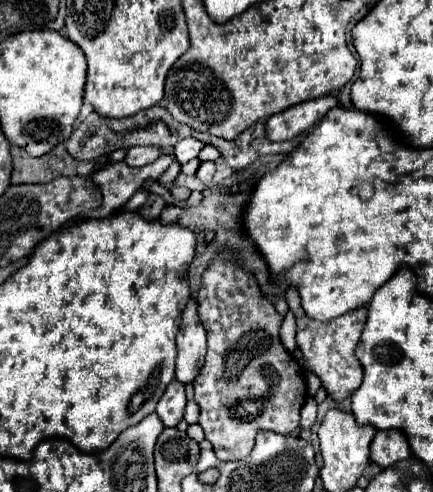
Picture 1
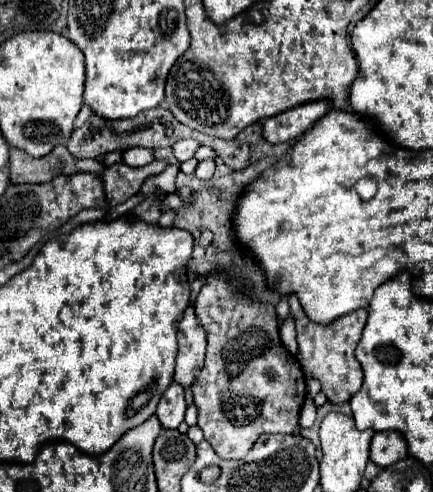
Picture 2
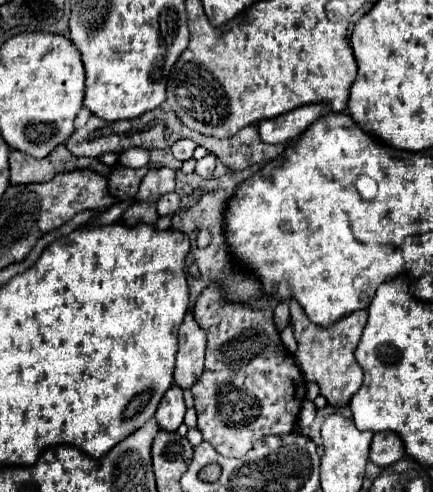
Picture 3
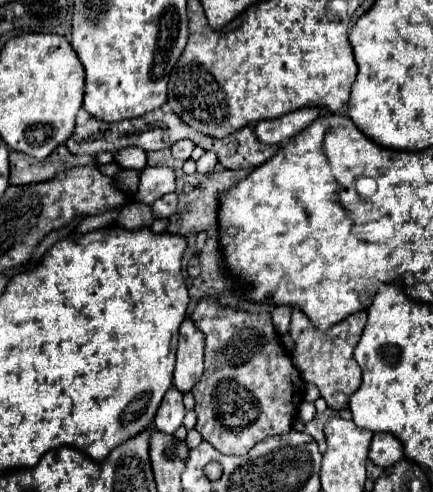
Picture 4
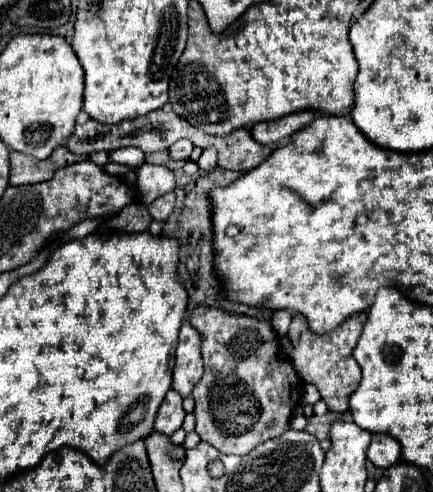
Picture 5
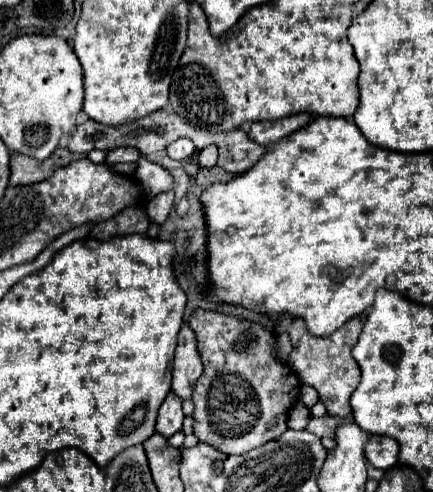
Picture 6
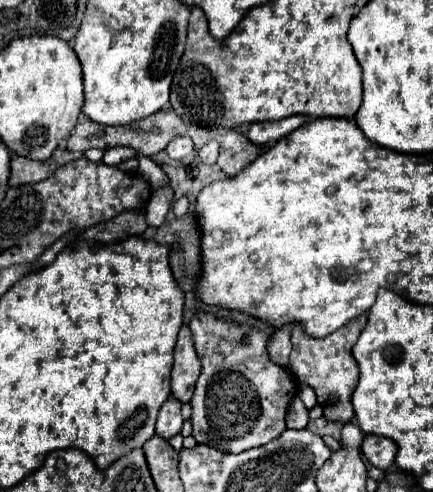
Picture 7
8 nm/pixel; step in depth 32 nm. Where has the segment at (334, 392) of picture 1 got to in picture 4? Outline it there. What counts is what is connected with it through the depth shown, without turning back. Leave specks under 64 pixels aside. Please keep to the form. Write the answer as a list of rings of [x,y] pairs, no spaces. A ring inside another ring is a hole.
[[[292,306],[292,322],[290,322],[290,334],[296,342],[296,348],[292,352],[292,360],[294,366],[300,370],[302,378],[306,382],[312,382],[320,388],[320,396],[328,402],[330,408],[340,410],[348,406],[348,398],[360,388],[360,380],[362,380],[362,372],[360,366],[356,364],[352,352],[362,336],[366,324],[366,312],[356,312],[348,318],[344,318],[342,322],[338,322],[336,326],[332,326],[332,330],[320,332],[318,328],[314,328],[308,318],[304,316],[304,312],[296,306]]]

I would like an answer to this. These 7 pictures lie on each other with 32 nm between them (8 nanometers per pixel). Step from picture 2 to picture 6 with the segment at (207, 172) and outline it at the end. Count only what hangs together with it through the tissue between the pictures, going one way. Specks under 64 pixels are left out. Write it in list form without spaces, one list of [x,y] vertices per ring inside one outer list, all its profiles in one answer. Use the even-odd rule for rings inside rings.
[[[206,146],[204,150],[200,150],[200,156],[198,156],[198,164],[202,168],[212,168],[216,166],[216,158],[218,158],[218,152],[216,152],[216,146]]]

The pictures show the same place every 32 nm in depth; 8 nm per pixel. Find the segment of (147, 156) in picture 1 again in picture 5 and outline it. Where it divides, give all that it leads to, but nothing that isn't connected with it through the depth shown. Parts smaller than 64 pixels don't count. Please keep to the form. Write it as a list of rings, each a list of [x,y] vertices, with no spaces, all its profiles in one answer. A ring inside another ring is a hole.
[[[132,146],[120,148],[110,154],[110,160],[118,162],[118,164],[126,164],[130,168],[140,168],[144,164],[144,152],[140,148],[132,148]]]

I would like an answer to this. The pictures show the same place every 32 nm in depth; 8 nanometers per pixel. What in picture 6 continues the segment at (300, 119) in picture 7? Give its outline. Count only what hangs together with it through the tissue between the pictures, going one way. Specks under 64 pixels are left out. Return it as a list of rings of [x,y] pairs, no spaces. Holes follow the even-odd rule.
[[[296,114],[296,116],[286,116],[284,120],[272,120],[272,122],[256,122],[250,128],[250,138],[262,146],[270,146],[280,142],[282,138],[290,136],[292,132],[300,130],[304,124],[308,124],[312,116],[308,114]]]

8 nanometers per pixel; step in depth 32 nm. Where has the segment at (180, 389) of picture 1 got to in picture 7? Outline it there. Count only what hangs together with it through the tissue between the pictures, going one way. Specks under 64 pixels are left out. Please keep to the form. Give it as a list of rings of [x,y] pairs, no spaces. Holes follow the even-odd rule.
[[[170,396],[160,412],[158,412],[158,422],[156,422],[156,434],[162,436],[164,440],[170,440],[172,436],[176,436],[182,430],[182,412],[180,412],[180,400],[176,400],[174,396]]]

